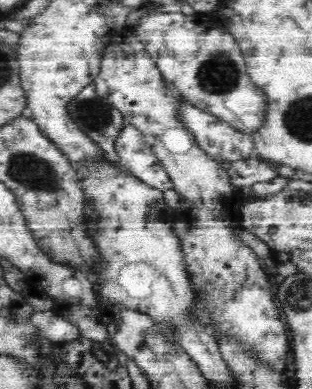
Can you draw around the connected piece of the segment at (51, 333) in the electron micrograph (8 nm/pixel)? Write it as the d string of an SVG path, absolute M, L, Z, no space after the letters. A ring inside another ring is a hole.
M53 309L32 312L33 324L51 341L62 343L75 341L82 335L79 325L54 312Z

